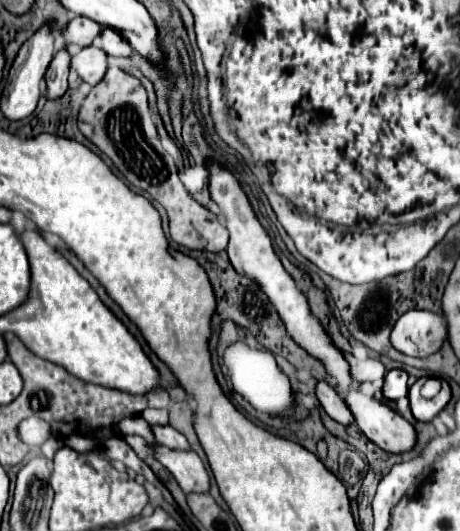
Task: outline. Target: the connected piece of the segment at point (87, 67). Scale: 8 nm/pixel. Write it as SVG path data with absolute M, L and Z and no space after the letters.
M96 37L94 41L96 43L90 47L84 47L72 55L70 61L70 69L74 69L78 77L88 85L96 85L106 73L106 53L100 49L100 39Z

